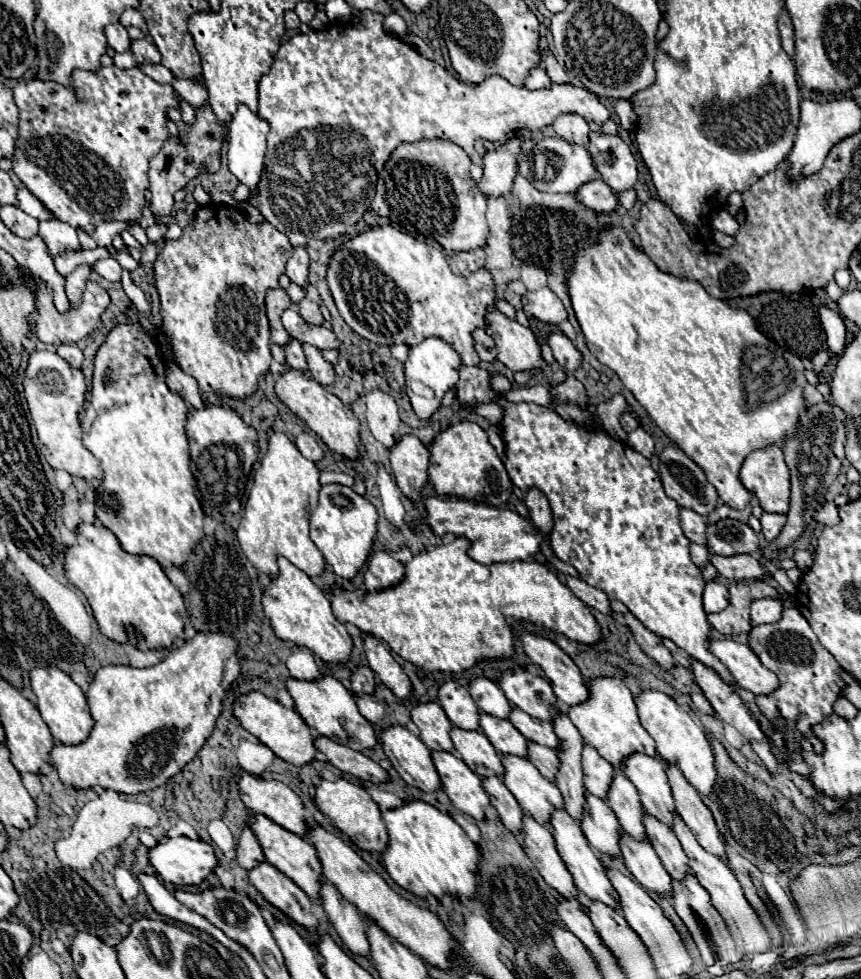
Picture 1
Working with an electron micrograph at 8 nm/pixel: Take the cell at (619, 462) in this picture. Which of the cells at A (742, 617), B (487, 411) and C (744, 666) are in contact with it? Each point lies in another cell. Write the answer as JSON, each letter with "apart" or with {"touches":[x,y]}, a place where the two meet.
{"A":{"touches":[708,620]},"B":{"touches":[501,412]},"C":{"touches":[720,661]}}

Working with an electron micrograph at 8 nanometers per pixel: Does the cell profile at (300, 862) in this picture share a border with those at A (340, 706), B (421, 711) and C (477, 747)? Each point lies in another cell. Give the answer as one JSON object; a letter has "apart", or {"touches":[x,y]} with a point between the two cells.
{"A":"apart","B":"apart","C":"apart"}

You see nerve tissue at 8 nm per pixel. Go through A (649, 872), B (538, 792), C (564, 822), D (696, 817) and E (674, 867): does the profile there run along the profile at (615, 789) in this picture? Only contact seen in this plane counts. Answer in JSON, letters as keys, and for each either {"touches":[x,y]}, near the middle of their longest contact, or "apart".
{"A":{"touches":[633,836]},"B":"apart","C":"apart","D":"apart","E":{"touches":[644,826]}}

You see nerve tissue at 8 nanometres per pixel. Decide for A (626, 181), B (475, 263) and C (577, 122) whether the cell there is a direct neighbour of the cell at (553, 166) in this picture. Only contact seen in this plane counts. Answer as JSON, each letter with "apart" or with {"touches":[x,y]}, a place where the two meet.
{"A":{"touches":[593,161]},"B":"apart","C":{"touches":[569,141]}}

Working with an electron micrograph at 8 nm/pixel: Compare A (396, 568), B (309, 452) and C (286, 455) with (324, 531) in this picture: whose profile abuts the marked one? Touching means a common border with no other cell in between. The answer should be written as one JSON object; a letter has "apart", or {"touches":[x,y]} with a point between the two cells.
{"A":{"touches":[366,560]},"B":"apart","C":{"touches":[309,533]}}

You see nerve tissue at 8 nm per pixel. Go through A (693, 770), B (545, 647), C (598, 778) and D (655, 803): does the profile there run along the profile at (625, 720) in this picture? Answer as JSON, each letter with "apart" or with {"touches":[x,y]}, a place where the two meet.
{"A":{"touches":[643,726]},"B":{"touches":[584,700]},"C":{"touches":[600,754]},"D":{"touches":[636,752]}}

